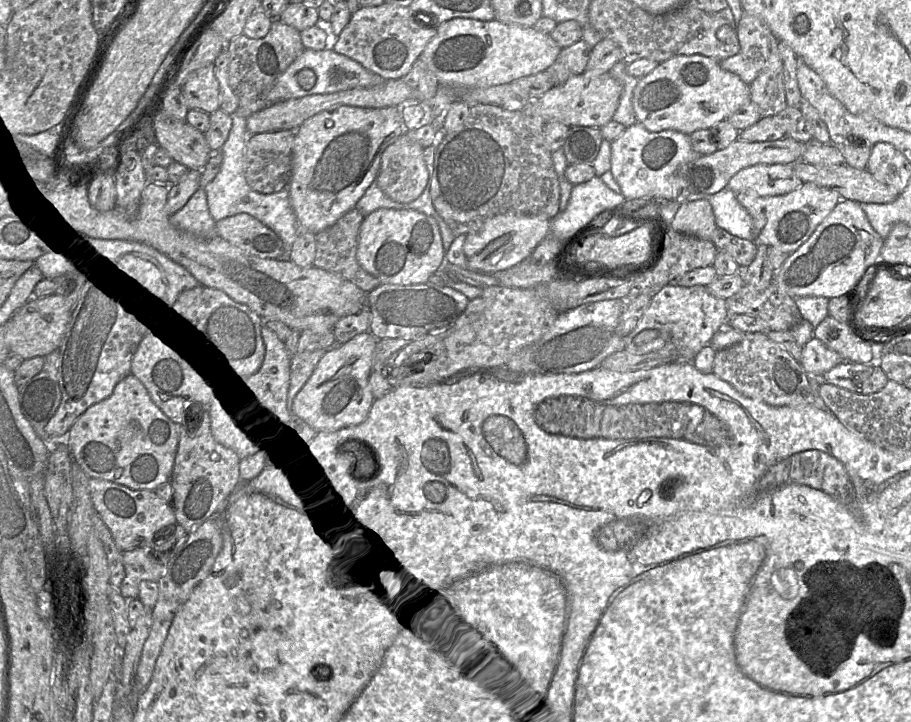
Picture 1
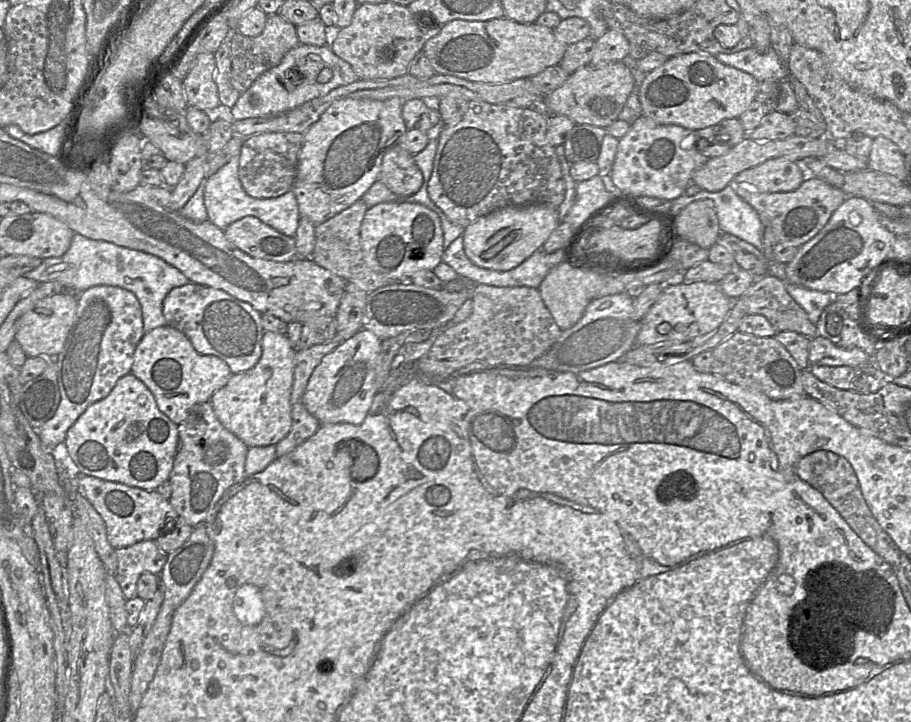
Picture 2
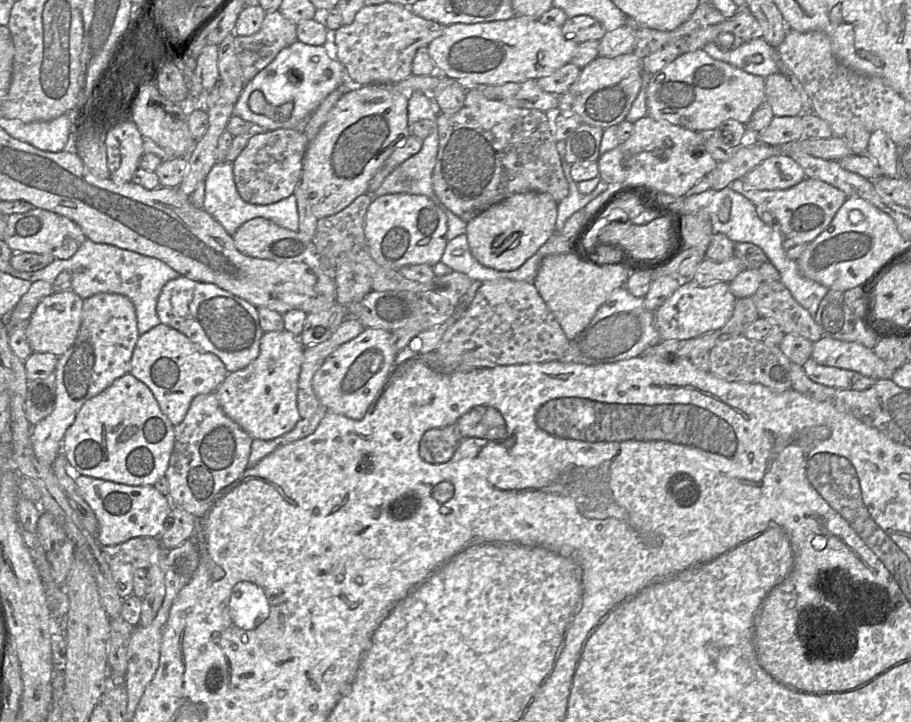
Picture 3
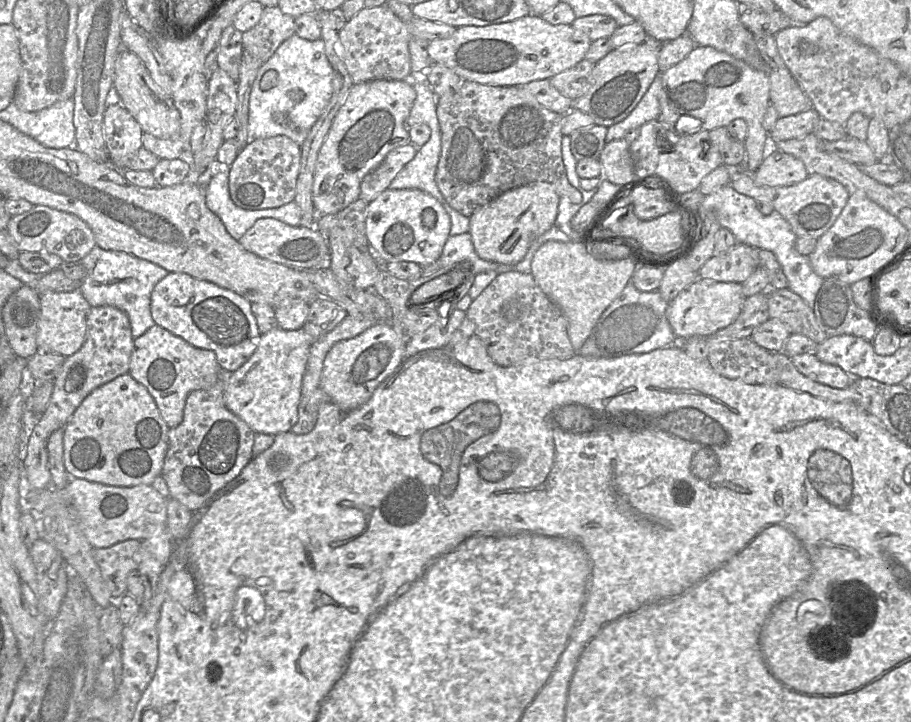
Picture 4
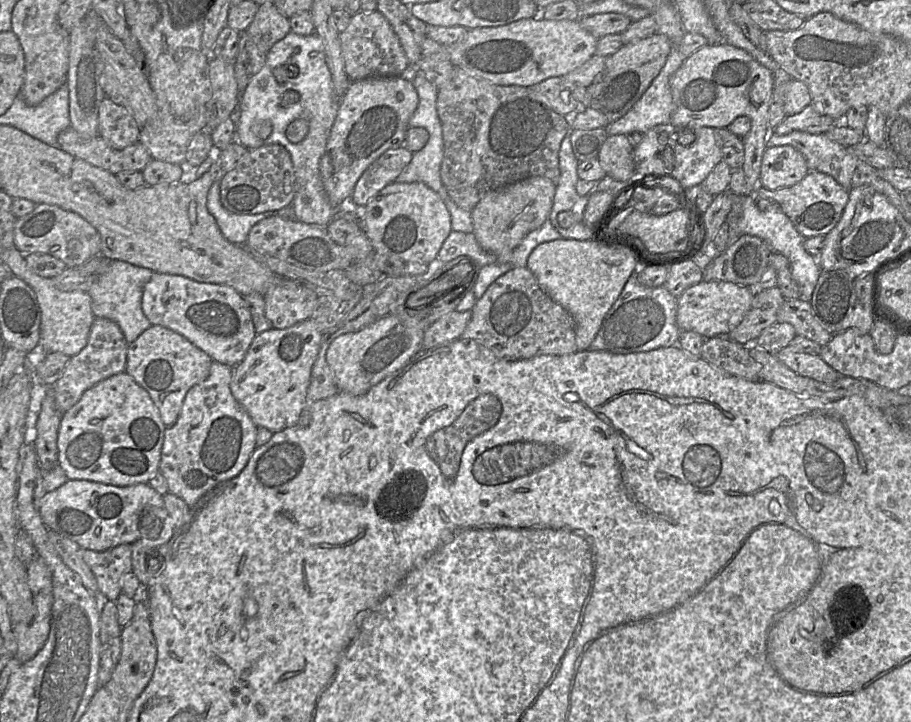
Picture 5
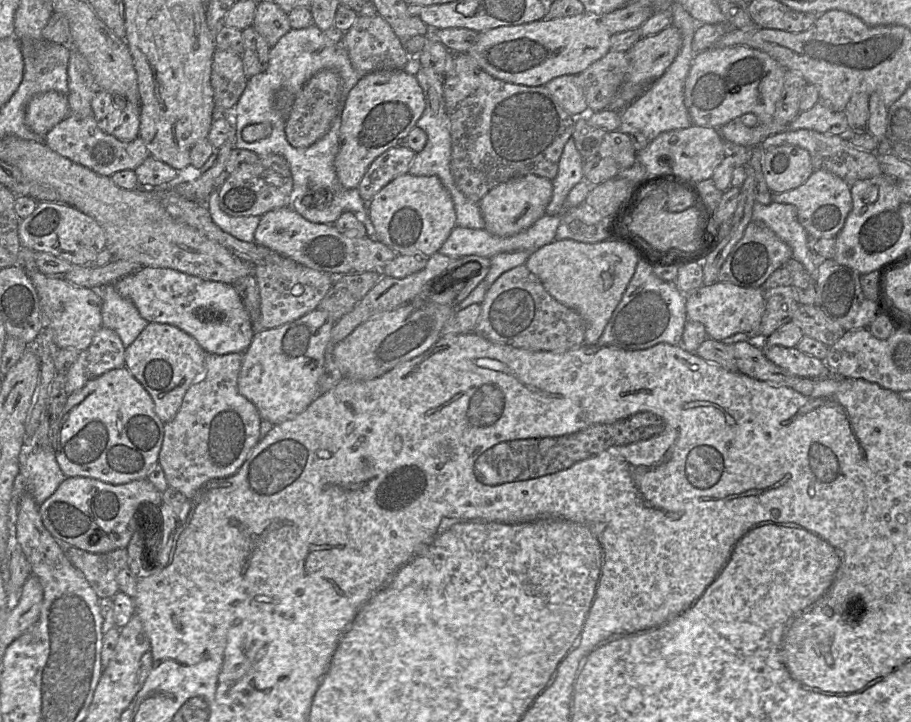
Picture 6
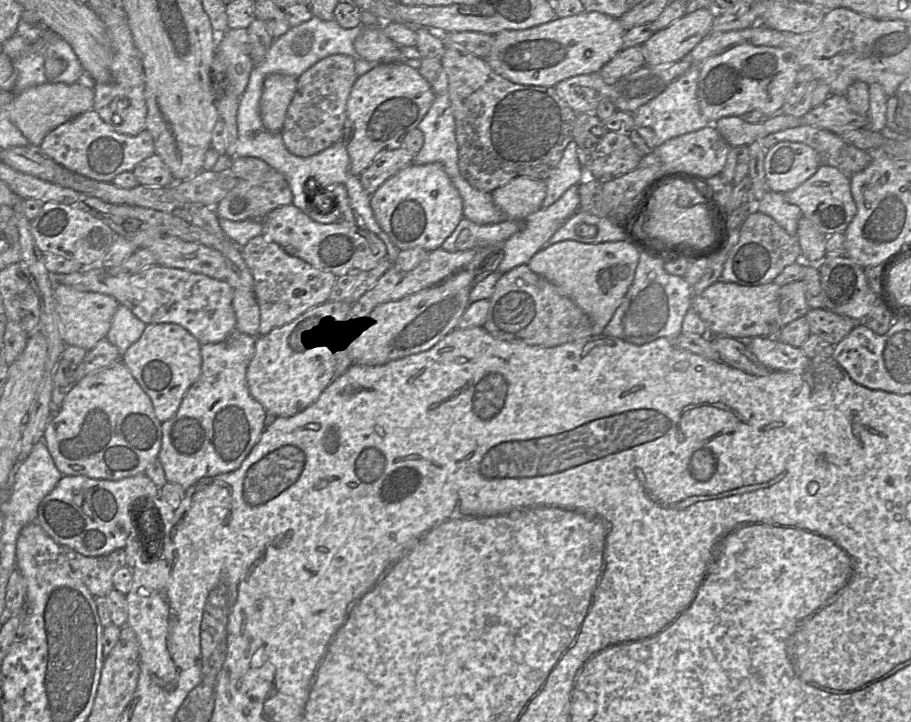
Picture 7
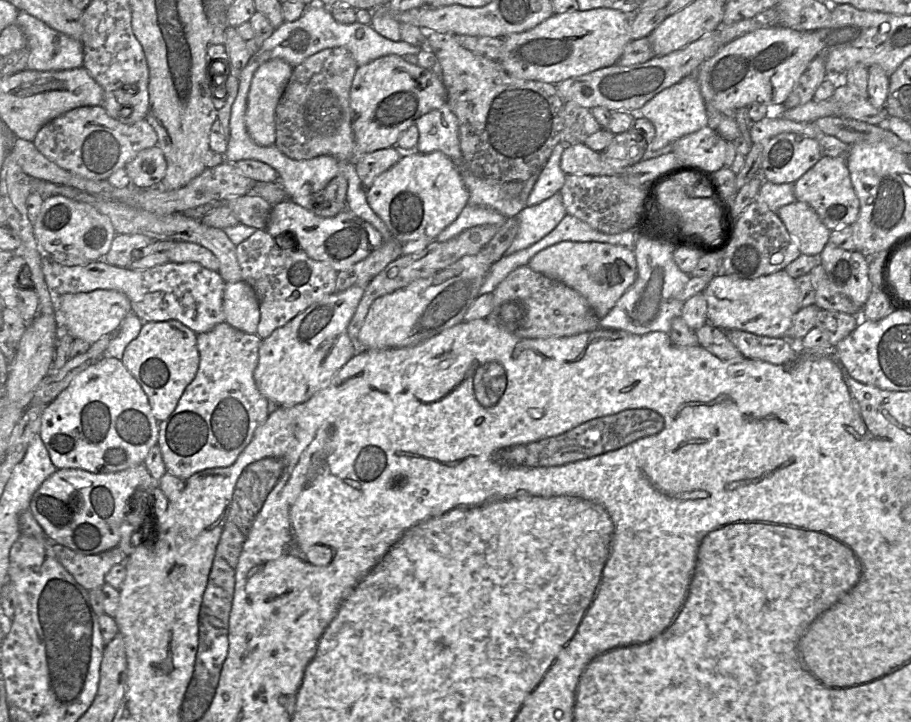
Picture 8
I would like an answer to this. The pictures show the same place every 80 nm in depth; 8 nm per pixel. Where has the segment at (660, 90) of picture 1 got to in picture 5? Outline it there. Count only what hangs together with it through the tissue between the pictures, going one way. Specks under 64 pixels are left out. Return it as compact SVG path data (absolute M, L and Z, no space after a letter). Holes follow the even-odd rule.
M721 42L707 44L685 59L671 76L670 87L674 102L670 124L674 126L727 128L740 116L750 118L750 131L743 138L745 155L742 169L747 195L754 192L759 186L762 158L772 132L768 115L773 98L773 73L746 51Z

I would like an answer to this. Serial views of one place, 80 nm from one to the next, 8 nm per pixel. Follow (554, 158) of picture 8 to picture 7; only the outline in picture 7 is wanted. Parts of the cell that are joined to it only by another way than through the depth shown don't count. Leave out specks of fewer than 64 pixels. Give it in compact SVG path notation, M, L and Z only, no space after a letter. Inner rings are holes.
M574 141L568 143L553 174L545 180L546 196L542 207L555 203L573 185L586 177L586 171L579 161L579 148Z

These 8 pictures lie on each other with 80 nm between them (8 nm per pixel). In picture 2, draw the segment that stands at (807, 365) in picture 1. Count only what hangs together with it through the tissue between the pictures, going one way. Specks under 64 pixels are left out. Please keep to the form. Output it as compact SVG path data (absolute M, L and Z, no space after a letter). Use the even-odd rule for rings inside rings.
M822 336L810 340L808 358L810 365L824 366L859 366L873 362L863 349L842 348Z

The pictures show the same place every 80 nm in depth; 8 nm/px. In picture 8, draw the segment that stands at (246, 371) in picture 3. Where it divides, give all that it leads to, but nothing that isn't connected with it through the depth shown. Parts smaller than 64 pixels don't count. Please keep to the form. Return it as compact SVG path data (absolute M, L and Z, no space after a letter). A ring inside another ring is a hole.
M351 286L342 292L329 294L262 339L254 379L259 391L267 400L274 401L279 406L293 406L307 401L356 354L359 347L349 337L347 328L364 291L365 287Z

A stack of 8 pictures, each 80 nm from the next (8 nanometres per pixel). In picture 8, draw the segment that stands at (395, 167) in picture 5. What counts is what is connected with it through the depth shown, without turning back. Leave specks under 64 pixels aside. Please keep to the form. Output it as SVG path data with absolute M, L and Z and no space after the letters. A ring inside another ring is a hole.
M388 147L364 154L356 162L356 171L364 187L368 189L375 178L395 165L403 152L395 147Z

